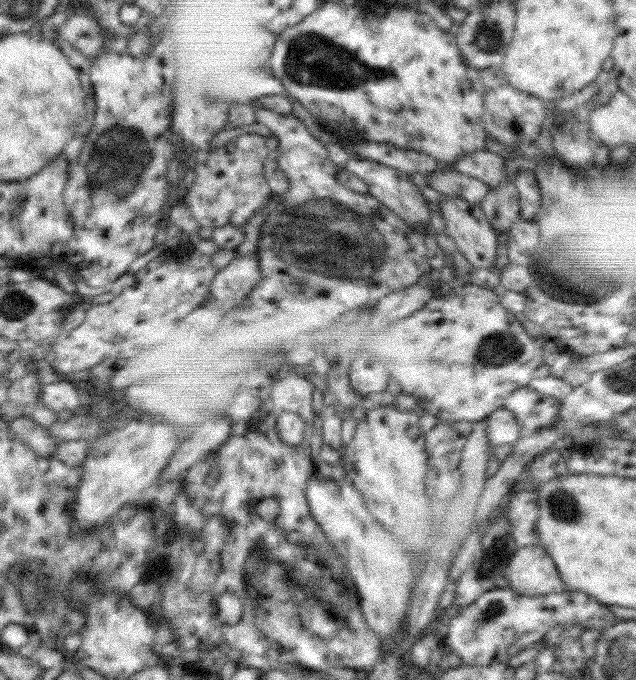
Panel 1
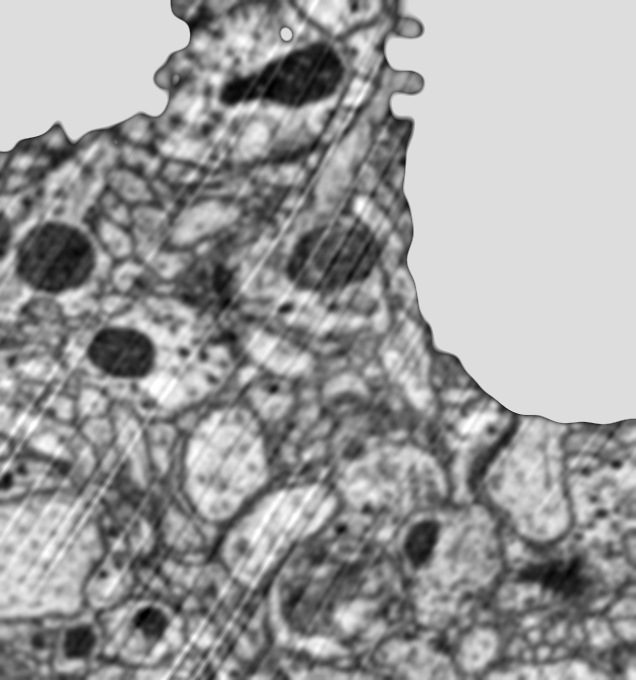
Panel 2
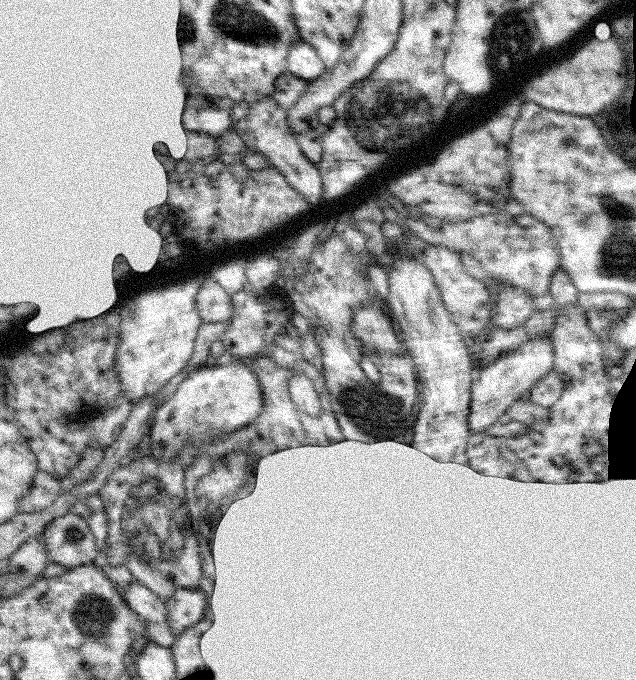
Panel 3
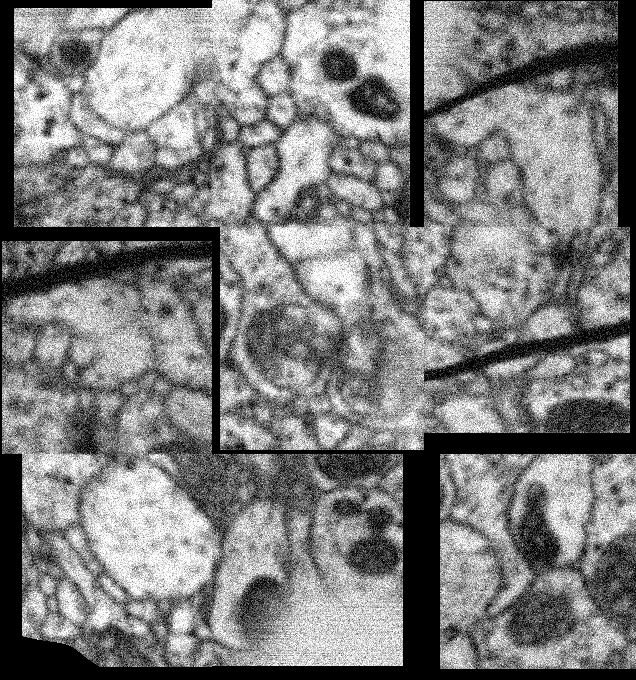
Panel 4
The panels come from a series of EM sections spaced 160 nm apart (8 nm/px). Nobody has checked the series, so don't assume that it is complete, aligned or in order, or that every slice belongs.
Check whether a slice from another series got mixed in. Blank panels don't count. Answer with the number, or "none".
none

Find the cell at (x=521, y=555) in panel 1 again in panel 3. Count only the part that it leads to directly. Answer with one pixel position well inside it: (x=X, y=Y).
(x=45, y=487)

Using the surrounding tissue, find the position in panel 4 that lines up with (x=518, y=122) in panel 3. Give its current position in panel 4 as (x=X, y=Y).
(x=480, y=644)

